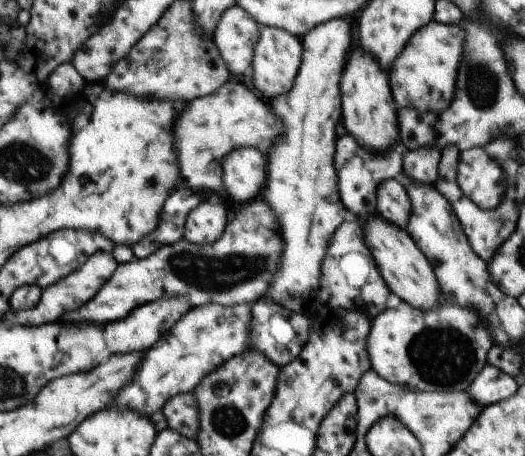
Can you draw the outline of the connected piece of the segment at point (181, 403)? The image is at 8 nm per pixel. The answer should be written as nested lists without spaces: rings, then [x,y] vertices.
[[[195,393],[174,396],[162,409],[168,427],[188,439],[197,440],[201,430],[201,410]]]

